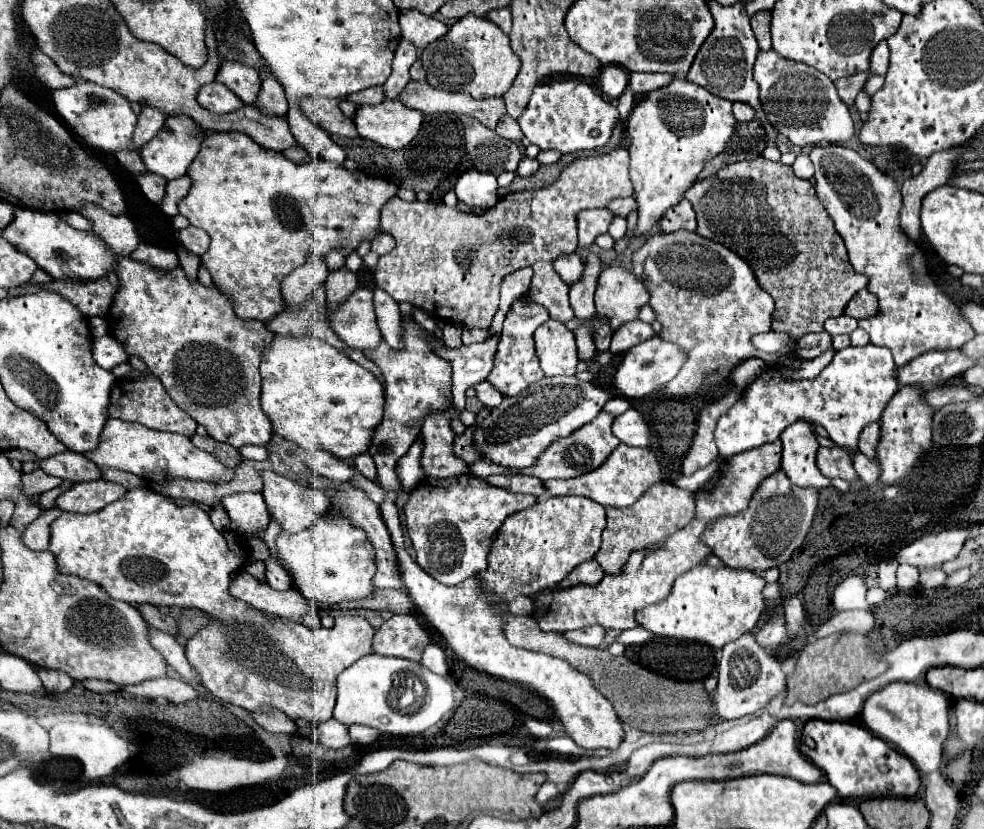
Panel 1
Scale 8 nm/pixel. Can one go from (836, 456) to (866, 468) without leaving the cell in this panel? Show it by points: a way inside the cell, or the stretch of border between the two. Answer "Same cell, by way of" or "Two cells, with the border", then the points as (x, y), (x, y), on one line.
Two cells, with the border (852, 453), (853, 466), (855, 467), (857, 474), (859, 475), (859, 479)

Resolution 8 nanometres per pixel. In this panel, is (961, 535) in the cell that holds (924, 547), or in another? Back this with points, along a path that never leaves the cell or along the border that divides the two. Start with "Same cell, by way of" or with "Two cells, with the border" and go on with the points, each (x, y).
Same cell, by way of (942, 540)

